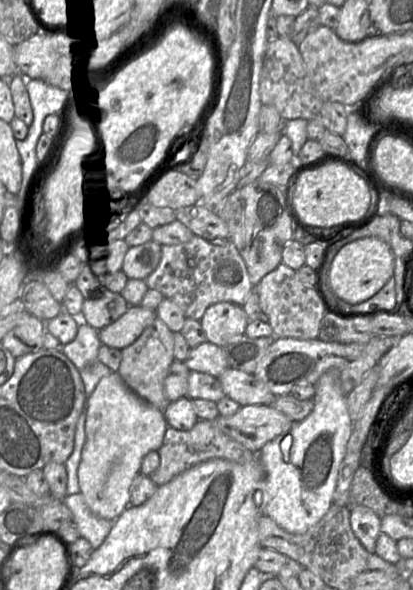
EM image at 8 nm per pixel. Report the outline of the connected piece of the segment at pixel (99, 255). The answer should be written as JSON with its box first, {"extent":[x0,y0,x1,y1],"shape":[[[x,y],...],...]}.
{"extent":[88,240,129,273],"shape":[[[124,240],[92,244],[88,263],[97,273],[116,273],[122,270],[123,260],[129,248]]]}

